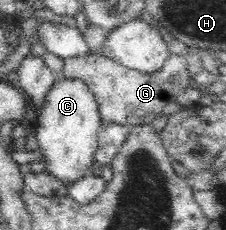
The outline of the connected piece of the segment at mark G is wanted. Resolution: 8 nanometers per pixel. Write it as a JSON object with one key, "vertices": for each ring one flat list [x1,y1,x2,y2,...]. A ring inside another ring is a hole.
{"vertices":[[97,53,85,58,71,57,65,60,64,76,82,79,94,93,98,101,102,125,120,123,129,125,150,124,155,117,162,115,168,104,177,104,179,96,190,86,193,74,179,54,170,53,161,69,153,73,129,69,118,62]]}

